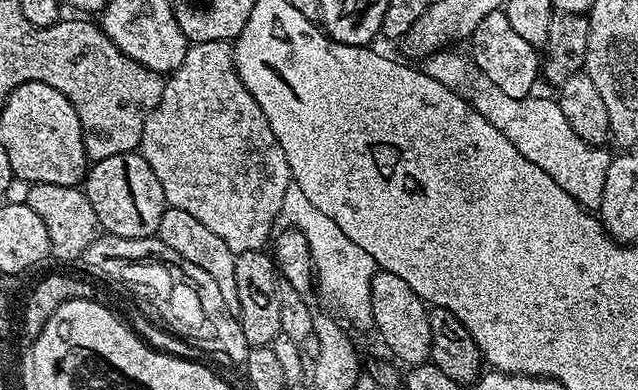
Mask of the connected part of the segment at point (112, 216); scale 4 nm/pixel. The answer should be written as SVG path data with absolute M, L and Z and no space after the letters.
M116 152L113 156L94 163L87 171L85 193L89 204L93 204L93 212L97 212L100 227L106 233L116 234L122 238L149 238L158 235L161 216L167 206L167 201L157 176L153 176L153 168L149 168L142 153Z

